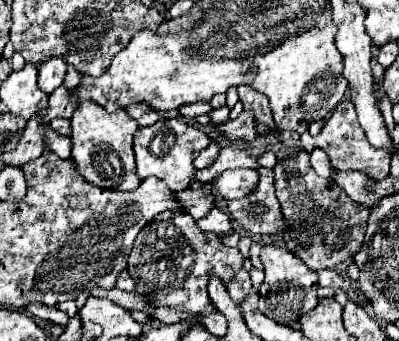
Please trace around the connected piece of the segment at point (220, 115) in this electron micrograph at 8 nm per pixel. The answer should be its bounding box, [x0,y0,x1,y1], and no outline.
[207,106,231,124]

